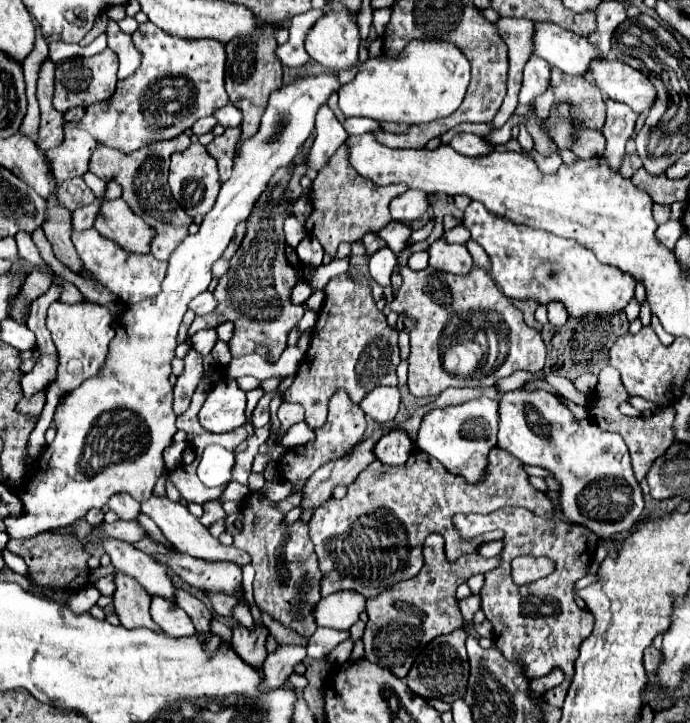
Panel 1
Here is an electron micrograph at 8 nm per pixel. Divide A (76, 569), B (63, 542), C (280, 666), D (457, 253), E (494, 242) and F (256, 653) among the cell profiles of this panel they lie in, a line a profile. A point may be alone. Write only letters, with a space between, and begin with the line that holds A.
A B
C
D
E
F

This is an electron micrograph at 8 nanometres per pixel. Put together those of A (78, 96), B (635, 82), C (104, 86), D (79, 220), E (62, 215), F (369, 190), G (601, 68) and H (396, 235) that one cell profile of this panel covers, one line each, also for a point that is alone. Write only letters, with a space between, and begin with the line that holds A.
A C
B G
D
E
F
H

